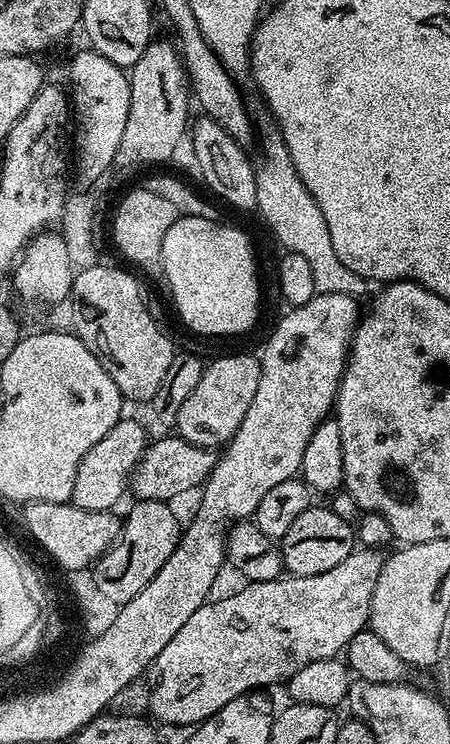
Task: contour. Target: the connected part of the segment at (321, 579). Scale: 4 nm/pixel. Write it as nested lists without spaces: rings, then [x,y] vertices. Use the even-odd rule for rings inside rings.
[[[360,546],[342,558],[338,566],[326,570],[326,574],[288,574],[278,580],[248,582],[243,585],[245,588],[221,600],[209,599],[207,604],[190,614],[182,630],[178,630],[178,634],[166,642],[162,654],[158,654],[154,665],[156,685],[148,700],[148,708],[153,716],[151,719],[160,720],[161,725],[195,726],[215,716],[222,706],[226,706],[226,702],[234,698],[267,689],[267,684],[283,685],[294,674],[298,674],[302,666],[310,666],[310,662],[339,657],[347,649],[350,638],[369,627],[372,586],[378,582],[378,574],[382,574],[385,559],[381,549]]]

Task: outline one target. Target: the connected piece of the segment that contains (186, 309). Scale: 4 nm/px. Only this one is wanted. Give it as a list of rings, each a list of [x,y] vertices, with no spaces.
[[[181,216],[166,230],[166,238],[162,242],[162,276],[168,279],[168,288],[172,291],[172,300],[176,303],[176,312],[180,320],[192,332],[200,336],[240,336],[248,332],[256,324],[260,316],[260,280],[256,277],[256,256],[252,253],[252,244],[248,236],[240,228],[231,228],[228,222],[207,221],[205,218]]]

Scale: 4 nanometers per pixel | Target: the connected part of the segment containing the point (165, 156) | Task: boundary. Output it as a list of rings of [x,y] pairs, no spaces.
[[[153,38],[142,50],[142,58],[134,62],[128,72],[130,86],[130,114],[126,114],[126,130],[122,130],[122,142],[116,151],[116,164],[128,168],[131,164],[160,164],[168,160],[176,152],[180,143],[185,143],[186,133],[190,128],[188,120],[188,100],[190,104],[190,89],[188,75],[184,72],[184,61],[177,49],[166,41]]]

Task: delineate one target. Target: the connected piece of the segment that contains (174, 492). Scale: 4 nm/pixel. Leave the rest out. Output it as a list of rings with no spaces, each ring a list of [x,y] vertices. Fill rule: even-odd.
[[[171,435],[164,436],[161,440],[153,439],[145,449],[144,457],[130,481],[130,492],[136,500],[175,501],[175,496],[180,496],[191,488],[199,489],[214,470],[218,456],[213,449],[195,448],[190,442],[180,439],[179,435]]]

